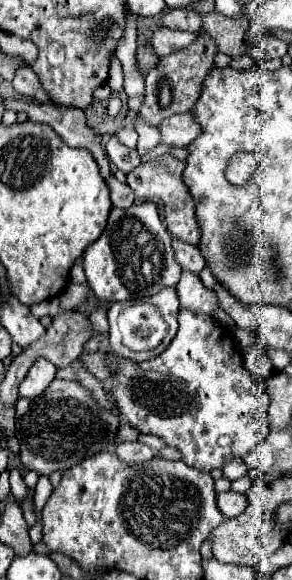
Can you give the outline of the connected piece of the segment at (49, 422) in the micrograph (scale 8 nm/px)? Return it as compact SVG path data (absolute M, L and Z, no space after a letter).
M54 379L42 397L36 397L34 401L18 399L16 403L16 437L20 441L20 461L40 475L66 471L94 453L110 451L114 447L118 425L118 413L102 409L92 399L92 395L82 389L82 385L76 381Z

